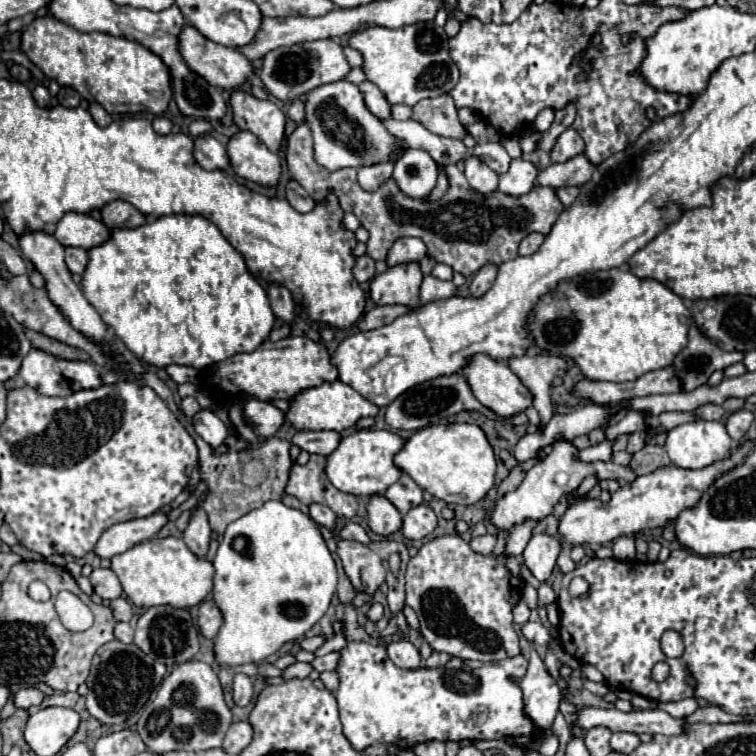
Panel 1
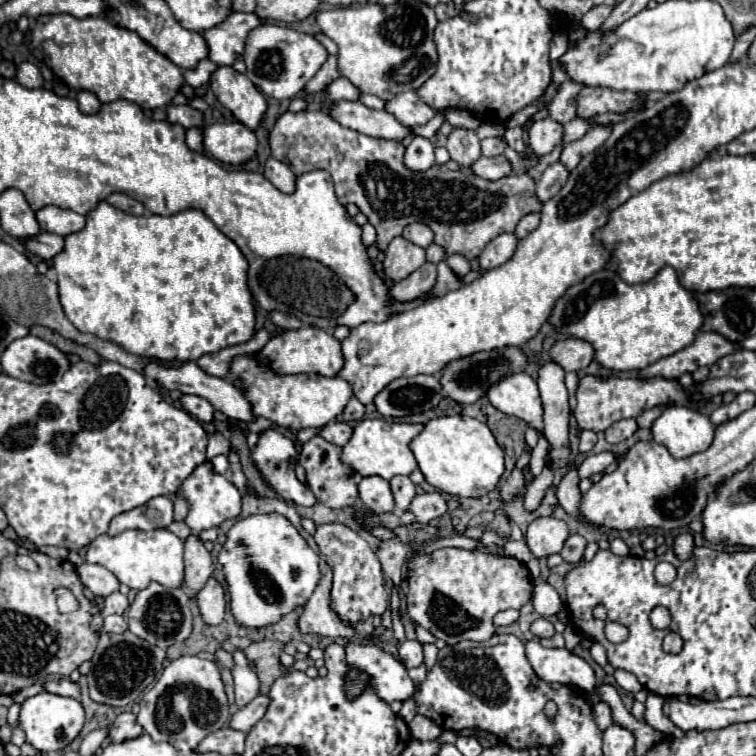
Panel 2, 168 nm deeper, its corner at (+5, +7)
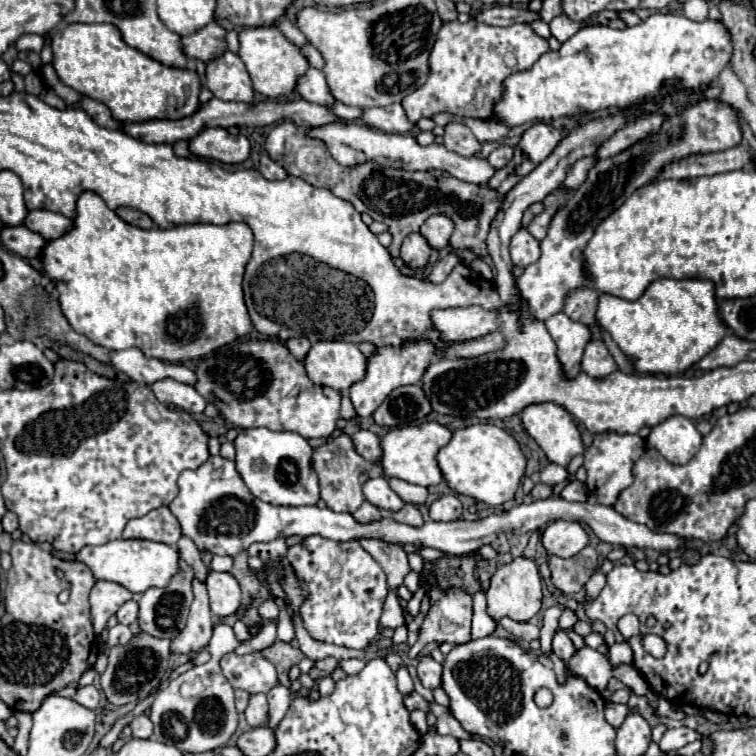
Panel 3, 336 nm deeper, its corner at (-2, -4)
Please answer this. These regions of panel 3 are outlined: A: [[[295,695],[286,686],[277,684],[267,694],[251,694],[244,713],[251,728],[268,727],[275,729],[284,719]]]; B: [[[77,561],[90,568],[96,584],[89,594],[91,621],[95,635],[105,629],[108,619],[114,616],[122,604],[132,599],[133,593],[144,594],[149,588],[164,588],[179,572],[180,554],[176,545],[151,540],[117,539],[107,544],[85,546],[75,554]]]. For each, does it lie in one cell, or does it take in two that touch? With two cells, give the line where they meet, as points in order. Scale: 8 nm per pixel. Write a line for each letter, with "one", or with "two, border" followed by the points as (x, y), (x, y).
A: two, border (267, 694), (267, 710), (265, 726)
B: two, border (97, 581), (99, 579), (115, 581), (133, 592)

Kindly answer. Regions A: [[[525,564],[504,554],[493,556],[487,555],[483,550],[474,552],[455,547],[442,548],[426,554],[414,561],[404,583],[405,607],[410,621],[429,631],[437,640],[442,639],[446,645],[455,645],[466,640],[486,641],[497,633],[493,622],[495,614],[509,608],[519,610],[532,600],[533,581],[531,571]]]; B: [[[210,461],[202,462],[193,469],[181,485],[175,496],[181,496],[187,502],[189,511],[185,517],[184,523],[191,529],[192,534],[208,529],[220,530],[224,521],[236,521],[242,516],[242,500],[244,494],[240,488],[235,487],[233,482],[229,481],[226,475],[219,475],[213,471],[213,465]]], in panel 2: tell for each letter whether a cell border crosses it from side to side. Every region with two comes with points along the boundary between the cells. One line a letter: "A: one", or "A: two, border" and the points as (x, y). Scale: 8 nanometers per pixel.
A: one
B: one

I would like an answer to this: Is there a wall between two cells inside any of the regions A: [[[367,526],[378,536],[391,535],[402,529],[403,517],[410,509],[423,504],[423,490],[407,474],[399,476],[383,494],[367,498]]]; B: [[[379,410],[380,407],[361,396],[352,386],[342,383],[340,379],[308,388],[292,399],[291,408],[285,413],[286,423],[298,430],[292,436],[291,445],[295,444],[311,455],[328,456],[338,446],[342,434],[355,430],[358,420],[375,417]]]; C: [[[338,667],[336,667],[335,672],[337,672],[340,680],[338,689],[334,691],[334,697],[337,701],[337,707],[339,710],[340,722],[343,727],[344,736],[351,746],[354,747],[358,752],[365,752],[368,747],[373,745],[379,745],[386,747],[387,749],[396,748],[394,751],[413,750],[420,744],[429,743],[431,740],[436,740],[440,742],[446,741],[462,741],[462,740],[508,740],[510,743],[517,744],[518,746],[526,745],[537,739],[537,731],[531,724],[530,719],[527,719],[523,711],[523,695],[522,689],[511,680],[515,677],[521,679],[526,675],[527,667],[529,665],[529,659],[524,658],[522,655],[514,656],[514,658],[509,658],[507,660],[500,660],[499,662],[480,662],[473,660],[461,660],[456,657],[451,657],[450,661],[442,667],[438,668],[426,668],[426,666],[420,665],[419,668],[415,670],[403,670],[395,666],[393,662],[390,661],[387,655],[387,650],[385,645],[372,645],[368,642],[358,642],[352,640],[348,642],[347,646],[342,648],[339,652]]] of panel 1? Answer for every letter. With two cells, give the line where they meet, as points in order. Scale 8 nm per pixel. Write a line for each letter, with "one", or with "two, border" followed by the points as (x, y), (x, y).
A: two, border (382, 495), (394, 506), (402, 517)
B: two, border (298, 431), (300, 429), (333, 430), (341, 434)
C: one

